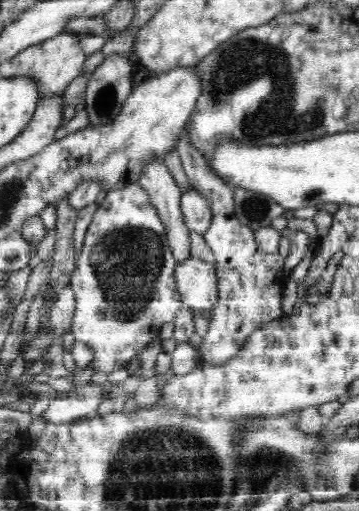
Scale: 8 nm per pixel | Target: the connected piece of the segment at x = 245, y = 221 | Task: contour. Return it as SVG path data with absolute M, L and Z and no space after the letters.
M234 189L234 211L241 225L255 231L262 226L271 226L271 220L279 218L285 209L263 193Z

